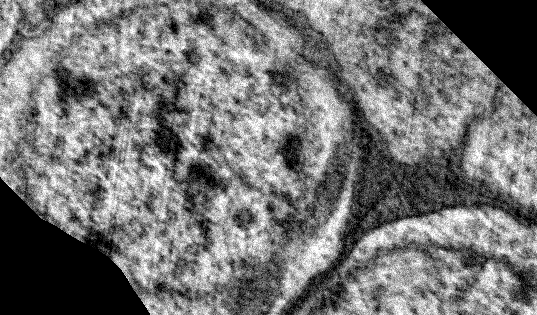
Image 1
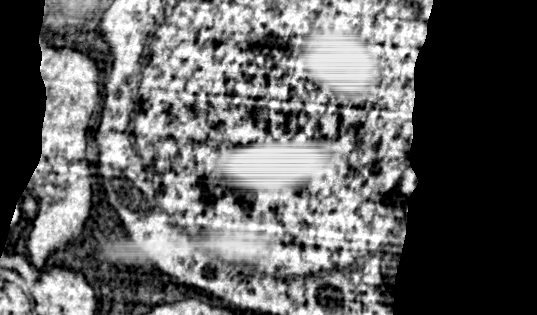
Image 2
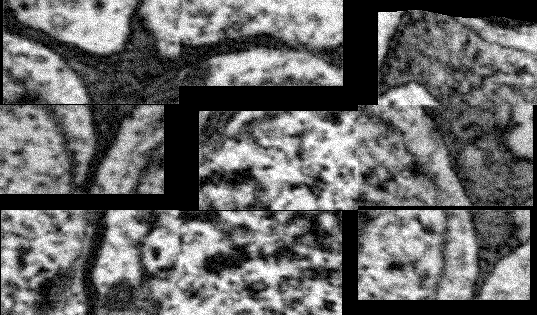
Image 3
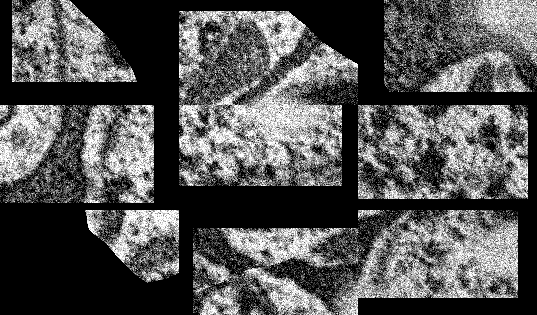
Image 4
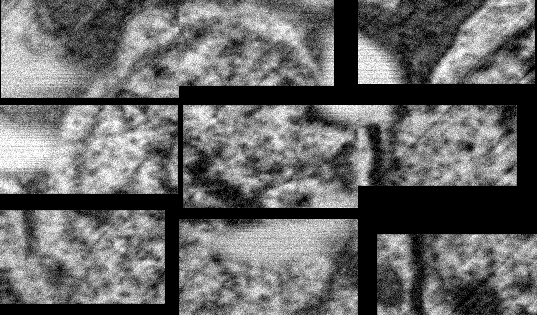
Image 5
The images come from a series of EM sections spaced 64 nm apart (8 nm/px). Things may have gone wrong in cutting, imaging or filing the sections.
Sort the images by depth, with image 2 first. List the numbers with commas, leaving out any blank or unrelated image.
2, 3, 5, 1, 4

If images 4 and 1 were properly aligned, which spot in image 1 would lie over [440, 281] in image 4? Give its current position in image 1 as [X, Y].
[404, 305]

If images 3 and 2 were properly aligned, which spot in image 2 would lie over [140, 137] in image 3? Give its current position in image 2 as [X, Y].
[186, 256]

